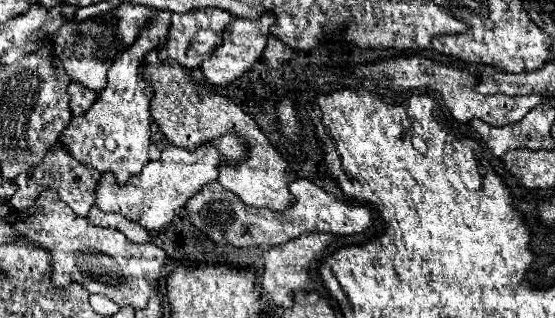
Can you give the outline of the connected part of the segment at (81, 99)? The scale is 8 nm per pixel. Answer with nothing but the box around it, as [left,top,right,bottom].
[67,82,97,116]

